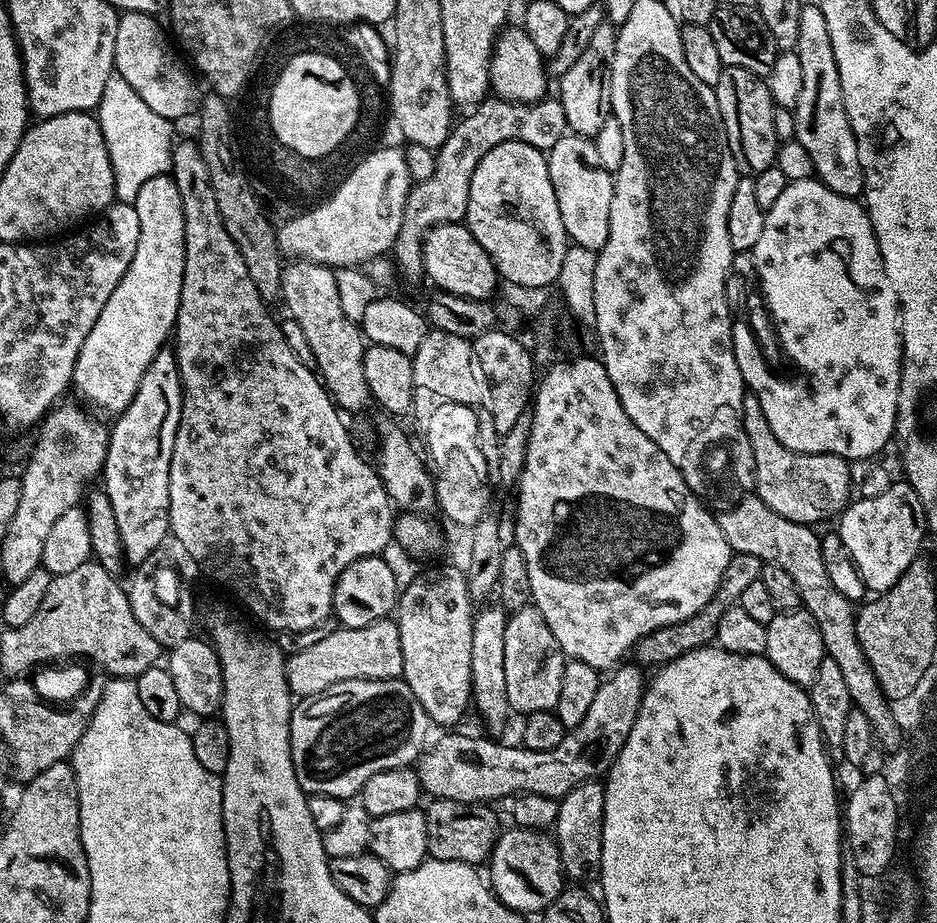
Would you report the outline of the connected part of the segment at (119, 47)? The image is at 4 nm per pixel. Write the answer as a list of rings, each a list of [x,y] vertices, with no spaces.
[[[148,12],[121,13],[114,40],[114,70],[130,83],[131,88],[154,114],[178,122],[191,110],[193,113],[198,104],[198,98],[194,96],[193,73],[157,20],[155,15]]]

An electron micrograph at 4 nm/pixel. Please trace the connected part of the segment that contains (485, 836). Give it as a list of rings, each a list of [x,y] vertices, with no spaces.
[[[453,800],[431,801],[429,808],[423,809],[426,818],[426,840],[428,855],[434,860],[462,862],[480,866],[492,855],[492,847],[502,831],[500,820],[496,817],[495,807],[483,804],[467,804]]]

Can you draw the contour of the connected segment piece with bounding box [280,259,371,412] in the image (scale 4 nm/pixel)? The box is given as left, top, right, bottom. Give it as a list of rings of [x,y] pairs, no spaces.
[[[293,259],[282,267],[280,295],[283,303],[288,303],[287,315],[302,326],[306,342],[310,342],[310,350],[314,350],[315,369],[337,407],[346,412],[356,412],[369,404],[371,396],[364,362],[366,340],[357,321],[342,314],[335,271],[313,260]]]

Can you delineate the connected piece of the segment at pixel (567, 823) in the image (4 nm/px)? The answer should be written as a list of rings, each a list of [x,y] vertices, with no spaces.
[[[587,780],[559,800],[559,812],[554,825],[554,839],[559,847],[565,877],[572,882],[586,883],[599,879],[602,858],[602,826],[605,814],[604,785]]]

